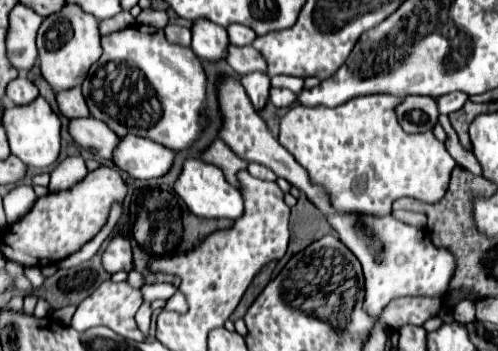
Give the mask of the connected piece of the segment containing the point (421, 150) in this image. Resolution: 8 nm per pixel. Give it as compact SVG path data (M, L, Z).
M370 94L348 100L342 106L292 106L280 122L280 144L296 158L296 162L308 170L308 178L312 184L322 186L330 194L330 206L338 212L350 214L374 214L388 216L392 210L392 202L404 196L422 200L422 202L438 202L446 190L450 172L456 166L446 146L436 140L432 132L424 132L424 136L406 134L400 130L394 106L398 104L396 96L390 94Z

